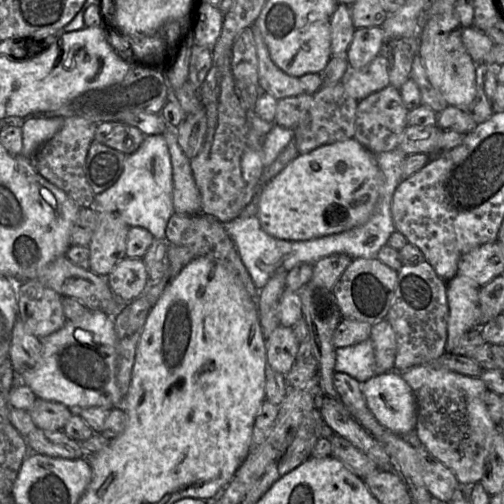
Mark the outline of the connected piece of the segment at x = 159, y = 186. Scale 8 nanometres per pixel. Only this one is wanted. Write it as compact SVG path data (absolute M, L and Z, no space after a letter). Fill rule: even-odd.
M163 135L146 136L134 153L127 155L124 169L116 183L95 196L94 209L118 213L129 227L141 227L153 234L155 239L166 240L167 224L175 213L173 203L173 168L168 144Z

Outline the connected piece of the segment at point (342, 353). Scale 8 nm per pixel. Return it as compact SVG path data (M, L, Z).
M370 339L336 348L335 371L344 372L363 383L376 375L374 346Z

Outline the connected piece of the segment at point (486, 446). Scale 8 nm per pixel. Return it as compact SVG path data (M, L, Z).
M418 365L399 373L411 387L417 402L416 433L421 444L455 474L459 483L479 482L500 425L490 417L483 401L488 389L484 381L429 365Z

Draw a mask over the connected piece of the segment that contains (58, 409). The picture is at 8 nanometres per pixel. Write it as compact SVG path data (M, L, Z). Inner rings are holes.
M37 398L27 411L37 428L48 431L63 430L72 410L57 402Z

